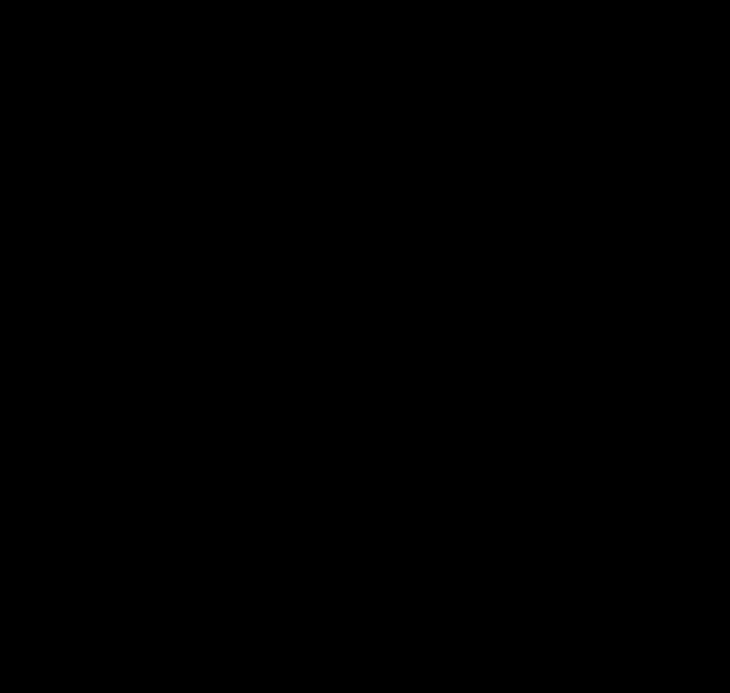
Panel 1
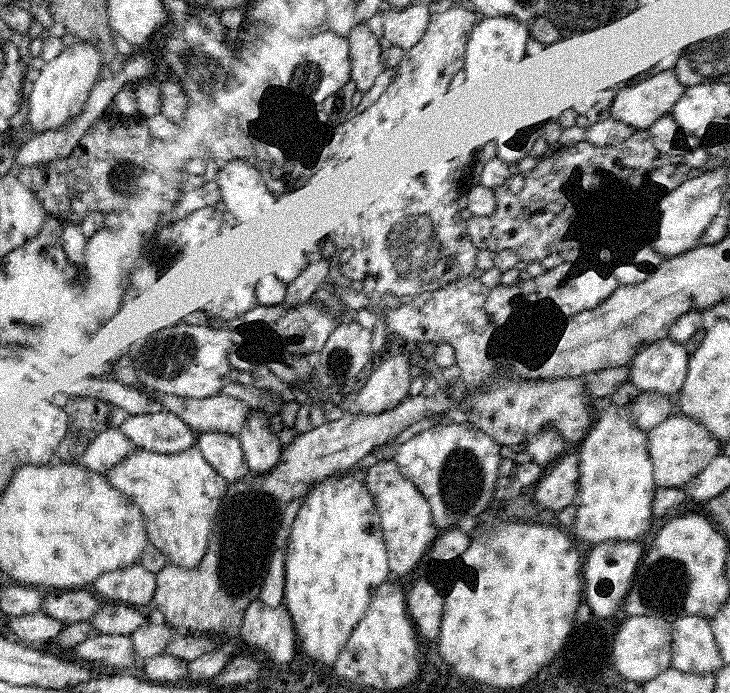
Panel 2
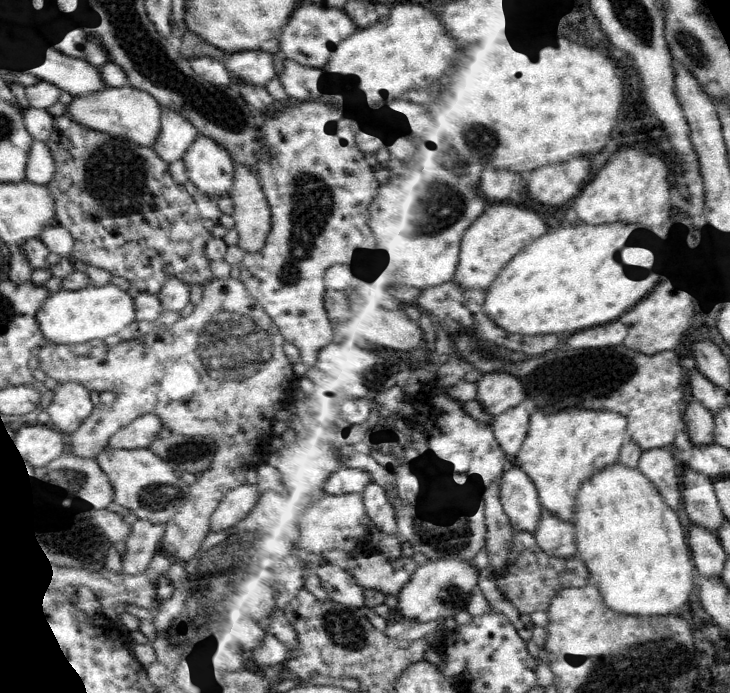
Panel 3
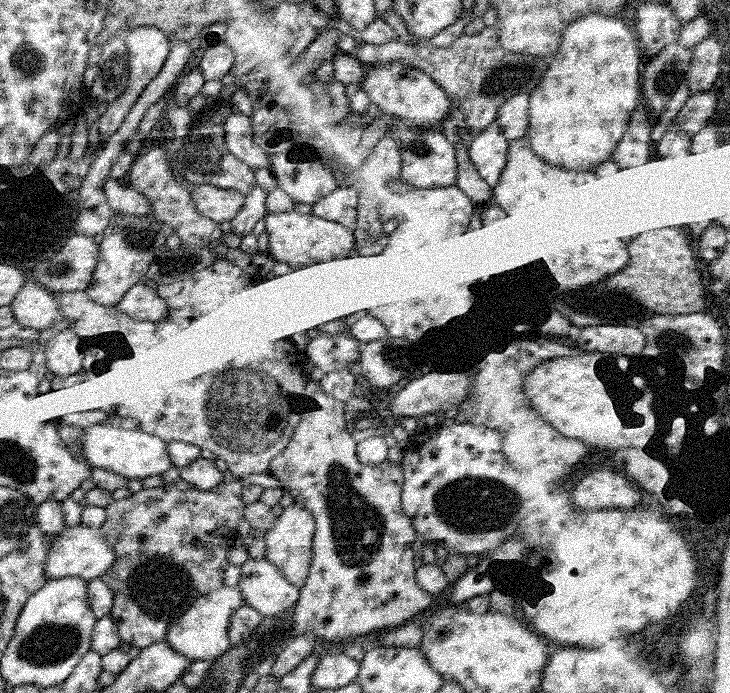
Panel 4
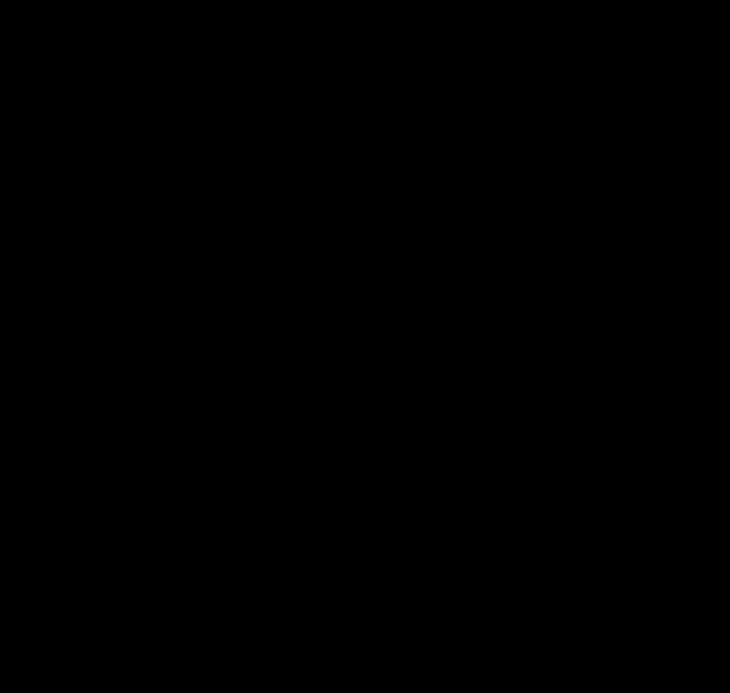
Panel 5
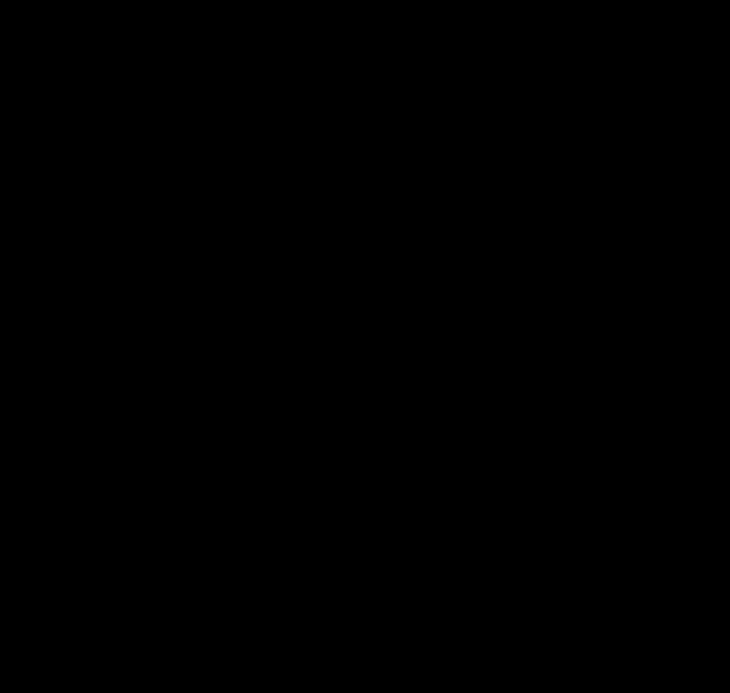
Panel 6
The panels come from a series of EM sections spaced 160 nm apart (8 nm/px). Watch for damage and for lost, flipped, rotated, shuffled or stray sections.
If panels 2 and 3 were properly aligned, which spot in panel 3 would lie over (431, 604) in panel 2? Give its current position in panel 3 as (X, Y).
(549, 185)

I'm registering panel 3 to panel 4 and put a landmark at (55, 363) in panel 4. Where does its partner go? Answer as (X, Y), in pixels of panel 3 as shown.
(59, 384)

